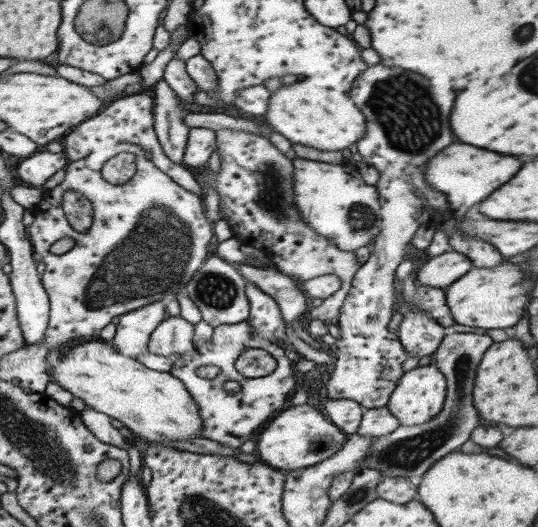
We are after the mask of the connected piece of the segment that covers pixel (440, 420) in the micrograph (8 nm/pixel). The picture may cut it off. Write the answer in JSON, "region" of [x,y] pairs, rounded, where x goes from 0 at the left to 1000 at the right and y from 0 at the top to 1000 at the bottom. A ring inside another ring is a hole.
{"region":[[[831,632],[809,670],[807,687],[829,710],[833,723],[833,751],[823,780],[797,803],[742,808],[730,822],[697,831],[688,865],[680,867],[665,896],[682,888],[708,890],[725,907],[760,905],[779,913],[812,875],[849,858],[861,841],[868,841],[890,810],[890,784],[879,761],[887,700],[918,649],[918,641],[905,634]]]}

